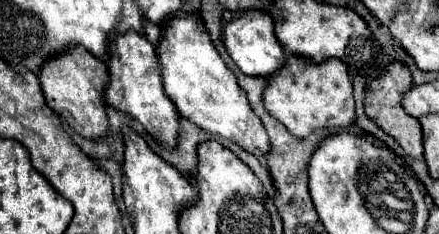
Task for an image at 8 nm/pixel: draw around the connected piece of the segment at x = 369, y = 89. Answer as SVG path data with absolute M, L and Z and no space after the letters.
M391 61L379 77L375 77L367 83L363 105L365 105L365 115L369 119L373 119L387 135L391 135L405 149L405 153L411 159L423 159L423 133L421 133L419 119L411 117L401 105L401 99L409 91L411 83L413 83L413 79L411 79L409 67L403 61Z

